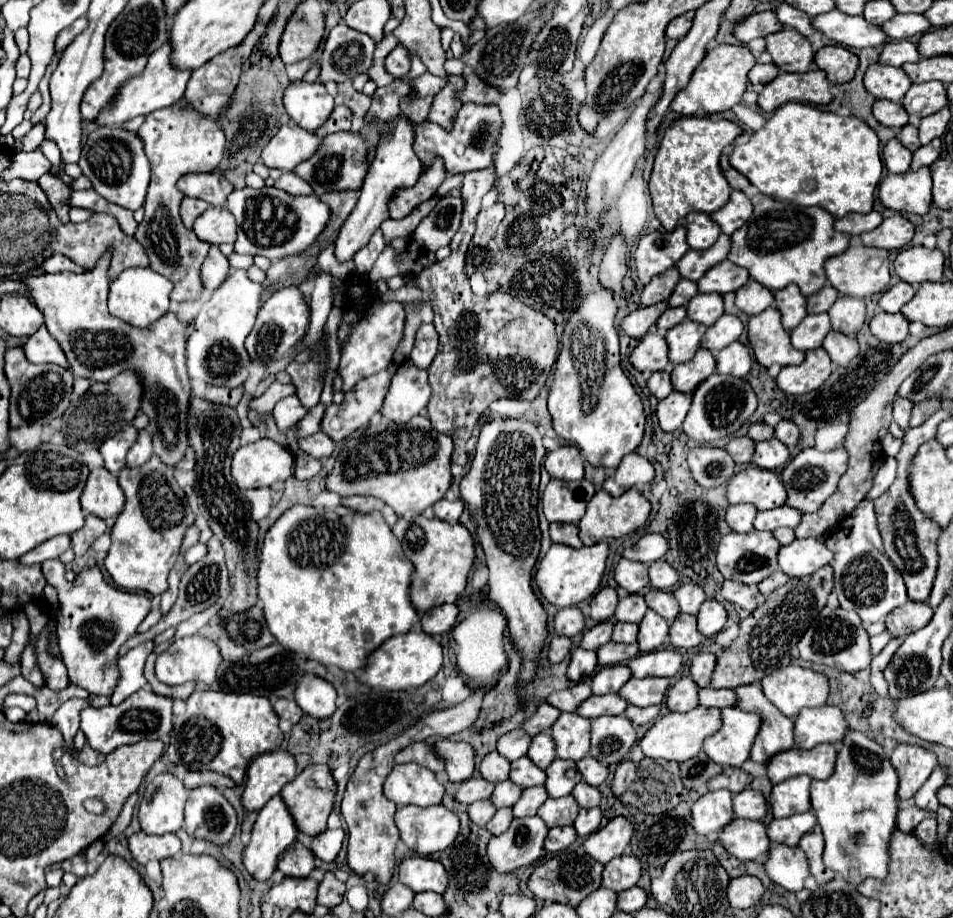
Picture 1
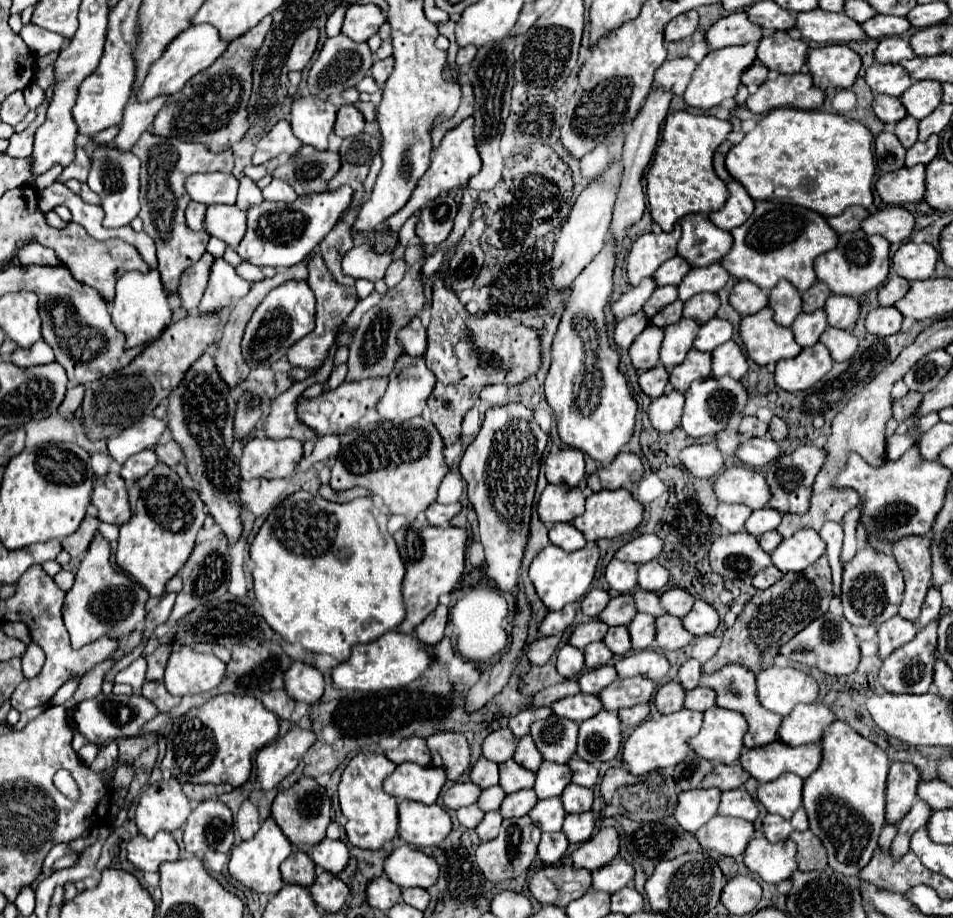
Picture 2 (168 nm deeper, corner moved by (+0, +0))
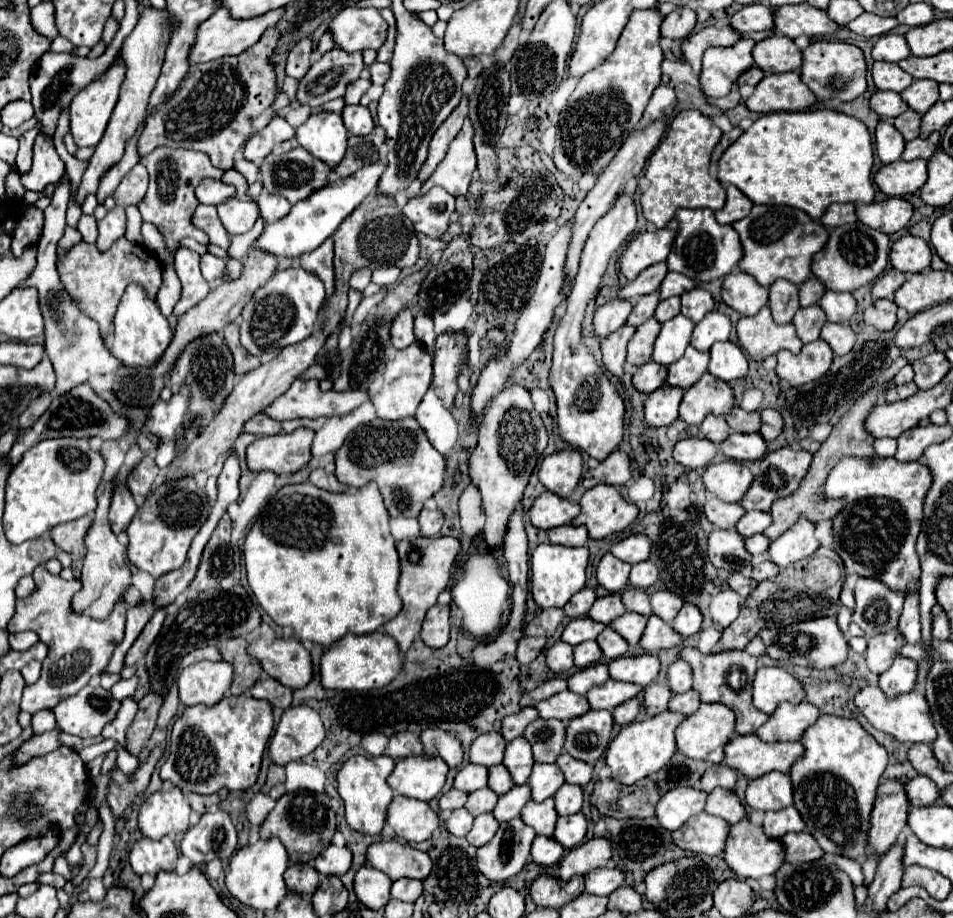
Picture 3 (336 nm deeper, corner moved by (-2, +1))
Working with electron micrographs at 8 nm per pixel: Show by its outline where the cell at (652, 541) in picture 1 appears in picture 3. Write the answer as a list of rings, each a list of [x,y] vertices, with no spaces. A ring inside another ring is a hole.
[[[631,534],[631,536],[627,536],[621,542],[611,546],[611,554],[617,556],[619,560],[649,558],[649,552],[651,552],[651,540],[643,534]]]

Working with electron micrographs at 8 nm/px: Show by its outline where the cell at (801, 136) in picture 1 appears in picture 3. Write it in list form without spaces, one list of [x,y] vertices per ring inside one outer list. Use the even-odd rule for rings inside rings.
[[[807,110],[807,112],[775,112],[763,114],[753,122],[749,130],[745,130],[719,158],[717,178],[721,184],[737,186],[751,202],[755,204],[779,204],[791,206],[807,212],[813,220],[819,220],[825,208],[833,202],[873,202],[875,190],[871,184],[871,168],[873,168],[873,144],[867,126],[843,112],[835,110]]]

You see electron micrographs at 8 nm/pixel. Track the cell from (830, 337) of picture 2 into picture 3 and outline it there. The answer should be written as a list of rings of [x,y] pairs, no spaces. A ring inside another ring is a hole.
[[[825,322],[821,328],[821,338],[829,342],[829,346],[837,356],[847,354],[855,346],[855,332],[847,324]]]

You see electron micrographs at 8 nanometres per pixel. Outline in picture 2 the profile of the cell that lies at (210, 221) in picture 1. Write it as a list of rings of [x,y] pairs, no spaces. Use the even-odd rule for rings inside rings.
[[[209,205],[205,215],[205,231],[217,239],[223,239],[227,245],[237,247],[245,235],[245,211],[241,211],[237,205]]]

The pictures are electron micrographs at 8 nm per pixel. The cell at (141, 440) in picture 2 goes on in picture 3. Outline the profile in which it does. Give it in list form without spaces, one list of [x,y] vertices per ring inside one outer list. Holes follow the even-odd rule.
[[[187,384],[181,386],[177,394],[171,396],[169,402],[157,402],[145,422],[145,432],[151,432],[159,438],[169,438],[173,440],[177,436],[177,430],[183,426],[187,410],[189,410],[189,400],[191,400],[191,390]]]

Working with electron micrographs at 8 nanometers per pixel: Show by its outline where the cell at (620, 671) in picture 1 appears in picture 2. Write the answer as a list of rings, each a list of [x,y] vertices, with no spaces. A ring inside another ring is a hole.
[[[603,665],[603,667],[597,667],[597,669],[585,671],[585,673],[579,677],[579,685],[581,685],[581,691],[597,695],[597,693],[601,693],[607,685],[611,685],[615,679],[617,679],[615,667],[613,667],[613,665]]]

